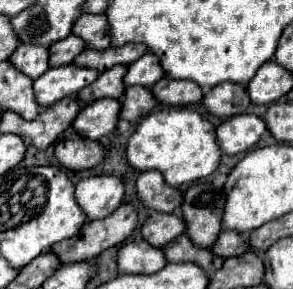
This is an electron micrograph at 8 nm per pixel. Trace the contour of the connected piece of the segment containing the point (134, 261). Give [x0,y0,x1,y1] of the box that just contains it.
[118,241,166,273]

